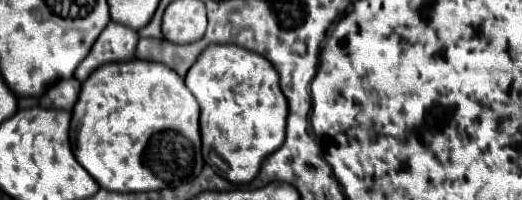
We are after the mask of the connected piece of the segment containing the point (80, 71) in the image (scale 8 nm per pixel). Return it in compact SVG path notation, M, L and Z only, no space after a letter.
M111 21L103 29L103 33L95 41L95 45L91 47L89 55L77 67L77 71L75 71L77 81L83 83L97 67L101 67L105 63L133 59L135 57L135 49L137 49L137 41L139 41L137 31Z

